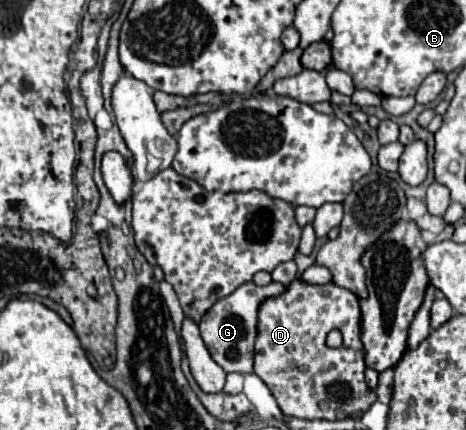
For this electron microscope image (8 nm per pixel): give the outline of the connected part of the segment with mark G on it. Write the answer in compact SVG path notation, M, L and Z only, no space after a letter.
M246 282L234 290L234 294L220 298L210 306L210 310L200 320L202 340L212 356L212 360L222 366L224 372L252 372L254 364L254 340L256 340L256 324L258 324L258 308L266 298L280 296L286 290L280 282L270 282L266 286L256 286L254 282Z

